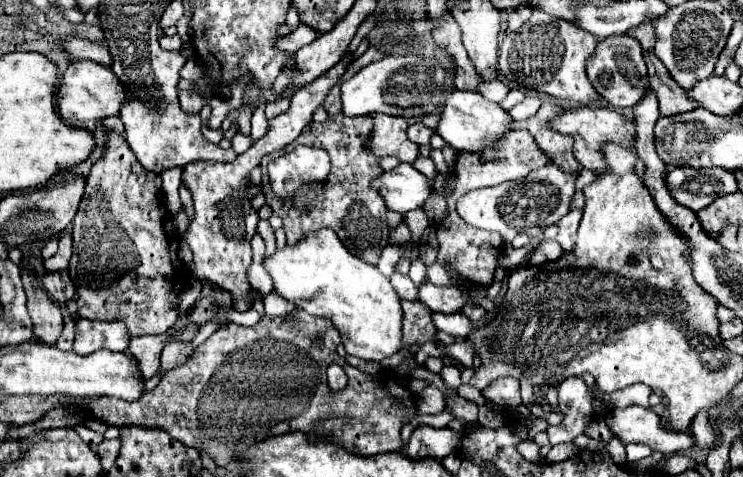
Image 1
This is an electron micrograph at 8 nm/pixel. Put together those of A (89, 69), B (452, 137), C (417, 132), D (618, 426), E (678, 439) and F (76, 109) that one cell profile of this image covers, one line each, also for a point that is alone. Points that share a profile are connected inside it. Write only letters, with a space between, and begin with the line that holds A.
A F
B
C
D E

